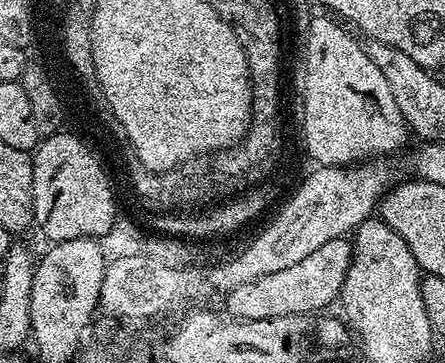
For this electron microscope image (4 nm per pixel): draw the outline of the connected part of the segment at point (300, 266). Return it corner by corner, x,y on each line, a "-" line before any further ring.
339,237
338,239
330,239
326,243
322,243
322,247
318,247
318,251
314,251
311,255
306,255
306,259
301,259
299,263
294,263
294,267
286,267
286,271
274,271
274,275
262,275
258,279
254,279
248,283
242,283
242,287
234,287
234,291
230,291
226,295
226,301
228,301
228,309
227,312
231,314
231,316
242,320
242,321
253,321
254,319
274,319
275,317
295,317
299,318
300,313
316,313
319,314
321,311
319,309
324,309
327,307
331,301
335,302
337,298
340,296
340,292
342,291
342,283
346,279
346,271
350,267
350,263
352,262
352,243
348,237

